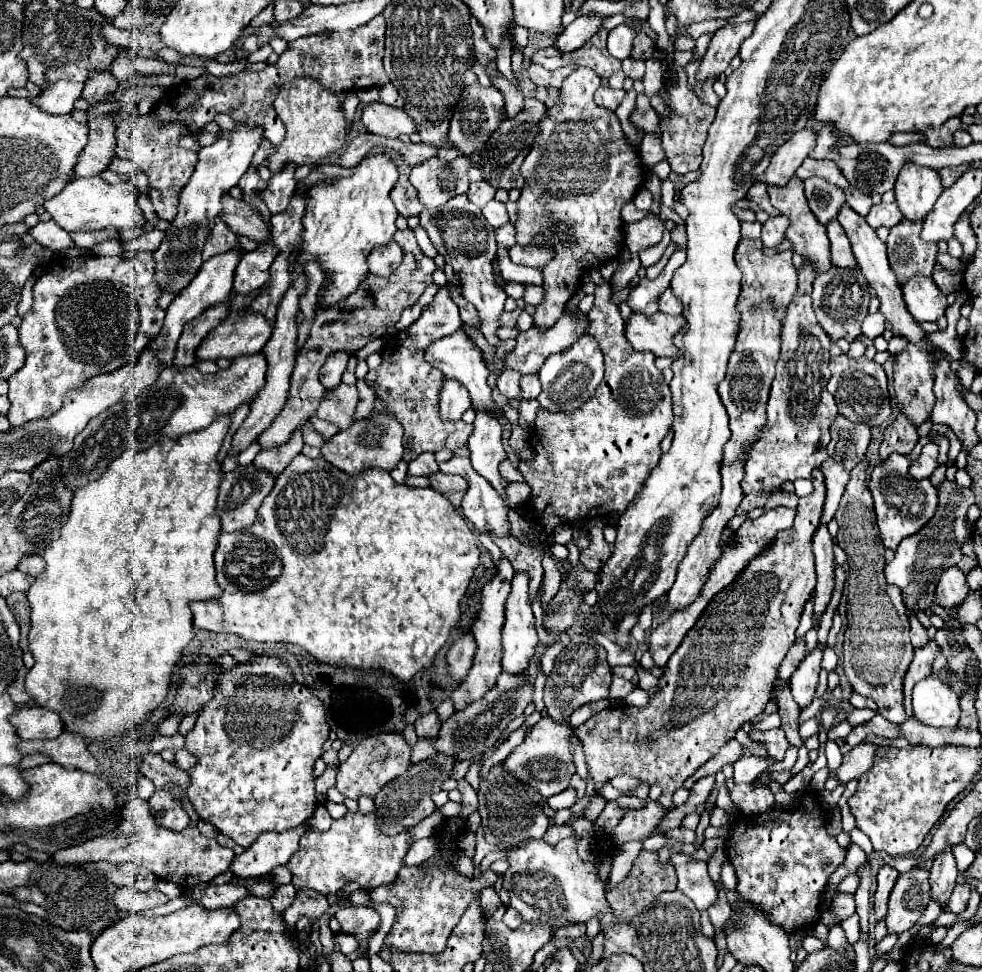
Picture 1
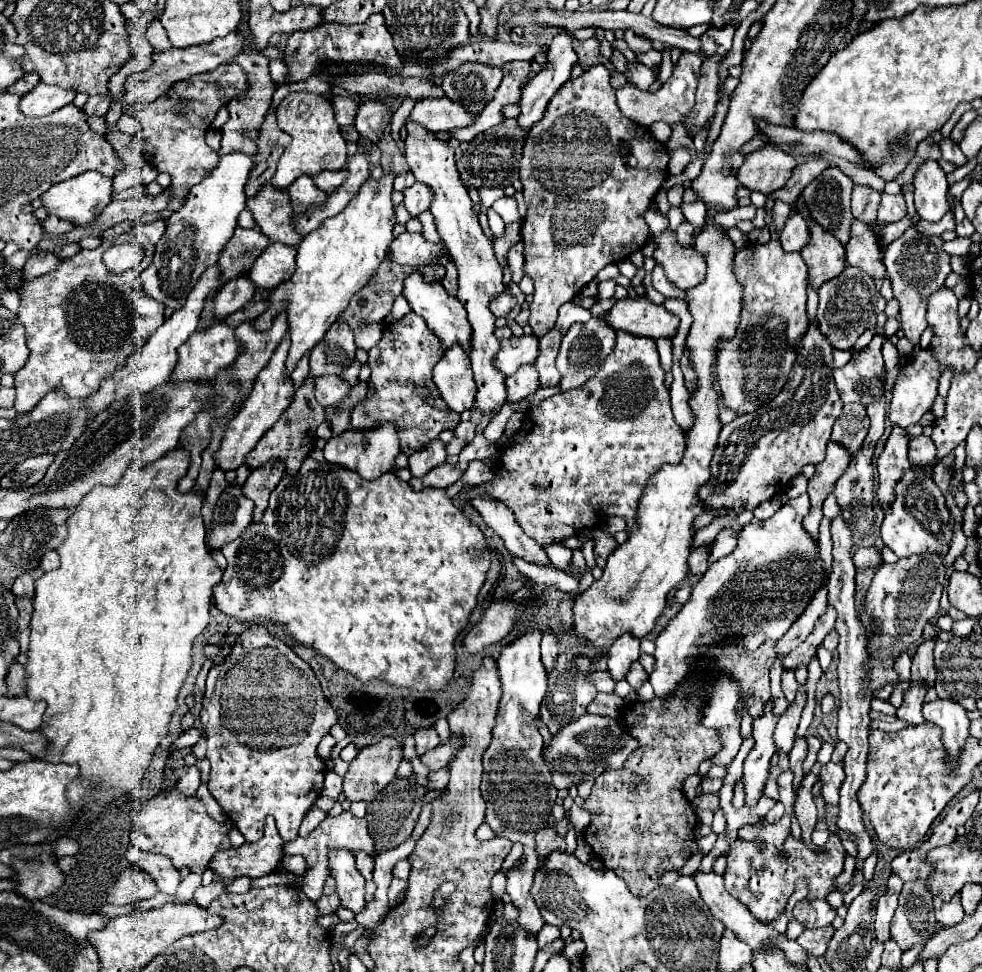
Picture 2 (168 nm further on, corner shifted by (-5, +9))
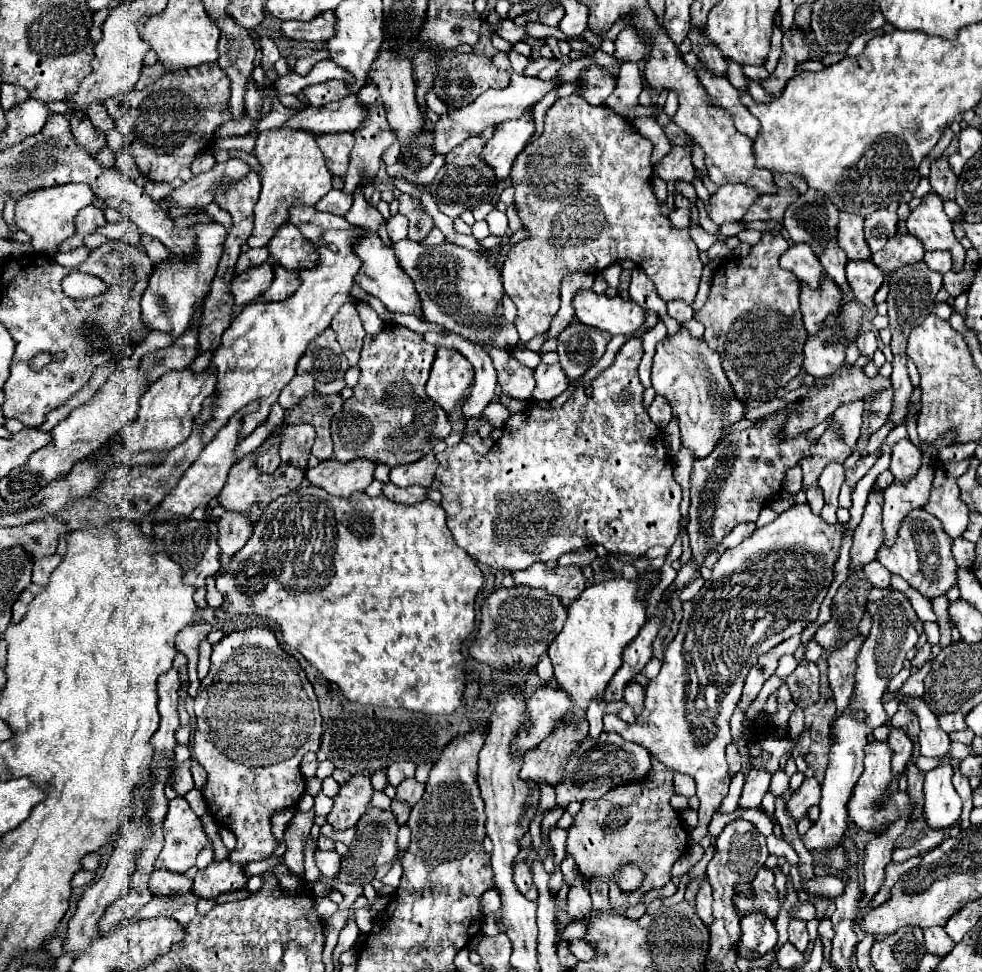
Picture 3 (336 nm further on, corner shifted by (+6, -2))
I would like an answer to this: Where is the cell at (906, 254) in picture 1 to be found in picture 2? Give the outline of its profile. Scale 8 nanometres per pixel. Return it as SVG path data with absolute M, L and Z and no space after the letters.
M915 226L907 228L907 232L903 232L901 238L893 240L883 256L883 264L887 268L887 276L893 284L893 294L901 304L901 328L905 332L905 336L917 344L919 336L923 334L923 330L927 328L927 320L925 320L925 312L927 312L927 296L935 290L939 290L943 286L945 276L951 272L949 268L949 254L945 254L943 250L943 240L937 236L923 236L921 232L917 232Z

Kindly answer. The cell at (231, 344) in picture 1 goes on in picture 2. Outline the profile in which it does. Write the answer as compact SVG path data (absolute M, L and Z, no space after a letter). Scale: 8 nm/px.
M217 322L211 328L207 328L207 332L193 332L189 340L179 348L179 364L171 378L173 380L197 380L197 382L213 380L217 376L217 370L231 366L235 362L235 356L239 356L239 352L243 352L243 348L239 348L233 328L223 322Z

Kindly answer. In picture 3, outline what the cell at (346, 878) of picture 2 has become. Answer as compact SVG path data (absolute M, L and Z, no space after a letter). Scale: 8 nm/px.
M332 849L332 851L316 851L316 865L320 869L320 873L324 877L336 877L338 869L340 869L340 855Z

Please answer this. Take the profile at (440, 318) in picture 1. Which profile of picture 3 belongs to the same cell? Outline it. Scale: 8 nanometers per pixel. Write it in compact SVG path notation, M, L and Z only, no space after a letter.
M392 325L382 329L378 335L366 335L364 347L360 353L360 381L354 387L354 397L350 397L342 411L338 413L338 419L330 423L332 427L332 439L334 439L334 459L340 463L356 461L356 459L368 459L372 463L386 463L388 467L396 465L408 465L416 463L420 457L424 457L432 447L446 439L452 431L448 415L440 405L436 405L432 399L428 399L424 385L428 381L428 373L434 361L436 347L428 345L422 334L416 333L402 325Z

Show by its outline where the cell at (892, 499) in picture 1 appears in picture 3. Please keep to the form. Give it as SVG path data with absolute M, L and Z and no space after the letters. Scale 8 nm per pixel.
M914 509L908 519L902 521L898 541L892 547L880 547L878 561L894 575L900 575L908 585L920 591L926 599L936 599L944 595L952 585L958 583L956 561L952 557L952 537L944 533L942 523L928 515L924 509Z

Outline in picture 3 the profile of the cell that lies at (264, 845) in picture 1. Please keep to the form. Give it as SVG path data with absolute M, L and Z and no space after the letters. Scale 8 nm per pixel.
M212 861L206 869L198 871L194 877L192 893L200 899L216 899L220 893L238 891L248 881L244 875L244 867L238 863Z

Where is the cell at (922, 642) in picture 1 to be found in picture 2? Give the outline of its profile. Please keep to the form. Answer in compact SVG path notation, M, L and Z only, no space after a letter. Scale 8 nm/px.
M929 638L923 644L917 646L915 656L913 656L913 664L911 664L911 682L915 680L925 680L927 686L931 686L935 682L935 666L933 666L933 644L935 640Z

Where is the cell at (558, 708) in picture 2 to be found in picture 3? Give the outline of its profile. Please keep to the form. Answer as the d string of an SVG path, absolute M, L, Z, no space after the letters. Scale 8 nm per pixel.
M576 719L576 727L564 727L560 721L560 725L548 739L544 739L544 743L524 755L520 779L534 781L536 785L548 783L554 787L560 783L560 779L564 779L564 767L584 737L588 737L586 719L580 719L580 723Z

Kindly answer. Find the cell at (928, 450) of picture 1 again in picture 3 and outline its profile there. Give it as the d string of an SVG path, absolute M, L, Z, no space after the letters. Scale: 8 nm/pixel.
M908 439L898 441L892 449L892 463L890 463L890 471L894 473L896 481L906 483L908 479L912 479L912 475L916 475L916 471L920 469L920 459L922 459L920 447L912 445Z

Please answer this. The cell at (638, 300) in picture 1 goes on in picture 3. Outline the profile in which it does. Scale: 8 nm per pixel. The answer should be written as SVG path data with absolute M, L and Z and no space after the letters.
M674 209L670 213L670 221L676 227L688 227L690 225L690 209Z

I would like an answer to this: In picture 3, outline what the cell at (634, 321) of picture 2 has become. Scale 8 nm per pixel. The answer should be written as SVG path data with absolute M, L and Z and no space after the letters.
M592 289L576 291L572 307L580 323L612 335L632 335L644 321L644 309L634 301L624 301L620 295L598 295Z

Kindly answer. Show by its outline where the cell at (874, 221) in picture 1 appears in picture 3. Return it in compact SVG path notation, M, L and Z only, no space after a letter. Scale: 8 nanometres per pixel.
M878 209L864 219L864 235L872 253L880 251L888 239L896 235L898 215L888 209Z

